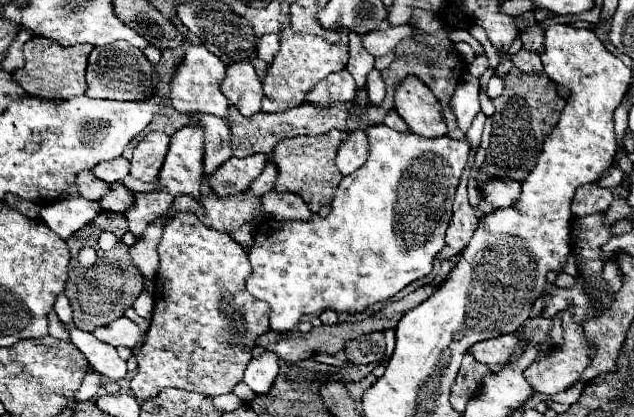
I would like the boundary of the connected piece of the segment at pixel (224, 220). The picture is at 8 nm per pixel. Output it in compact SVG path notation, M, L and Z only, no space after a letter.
M267 161L267 167L265 167L263 173L255 179L255 183L251 185L251 189L249 189L247 193L243 193L243 195L233 195L233 197L225 197L225 199L221 199L221 197L217 197L215 193L211 193L211 195L207 195L207 197L201 197L199 201L195 201L195 199L191 199L191 197L179 197L179 199L175 199L173 207L169 209L169 215L179 213L179 211L191 211L191 213L195 213L197 217L201 217L201 219L205 221L205 225L209 225L209 227L213 227L213 229L217 229L217 231L227 231L227 233L229 233L229 231L231 231L231 225L243 225L243 221L259 221L259 219L263 219L261 197L263 197L263 193L267 193L267 191L273 189L275 177L277 177L277 167L275 167L273 161Z

